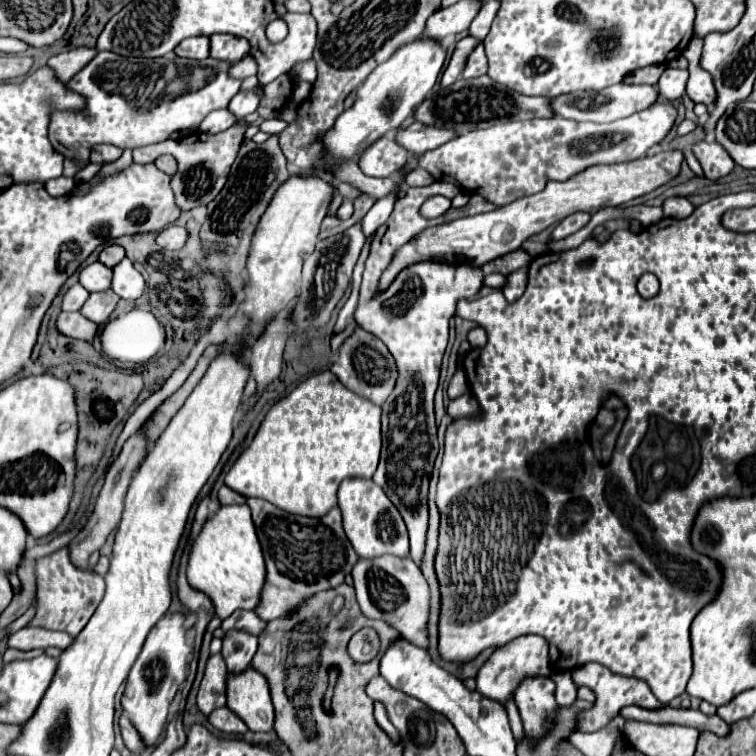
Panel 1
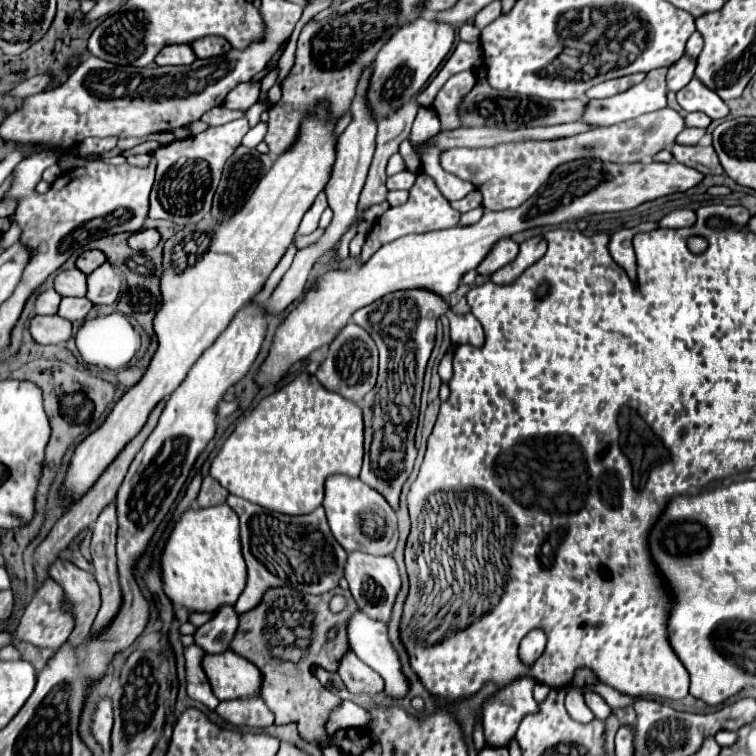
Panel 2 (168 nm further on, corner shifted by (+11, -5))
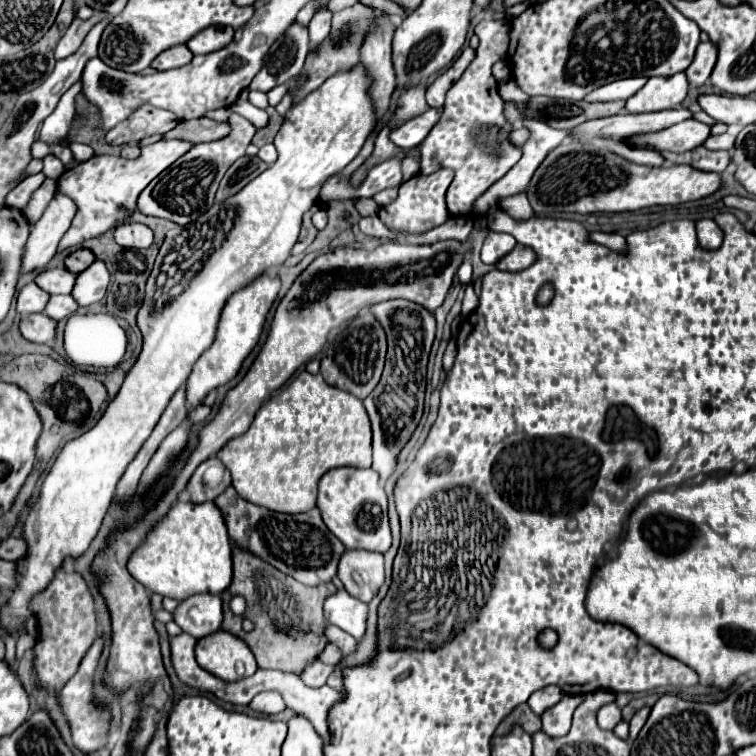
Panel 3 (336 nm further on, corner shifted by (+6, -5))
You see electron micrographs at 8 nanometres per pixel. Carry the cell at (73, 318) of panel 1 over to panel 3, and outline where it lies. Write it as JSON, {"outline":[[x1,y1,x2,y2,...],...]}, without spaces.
{"outline":[[34,313,20,319,20,333,32,343,52,345,56,335,56,321,44,313]]}

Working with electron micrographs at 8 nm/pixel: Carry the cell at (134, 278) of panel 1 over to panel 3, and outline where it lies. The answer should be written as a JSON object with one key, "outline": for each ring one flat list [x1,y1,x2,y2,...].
{"outline":[[94,261,88,269,76,275,72,297,80,307,102,301,110,283,110,273,102,261]]}

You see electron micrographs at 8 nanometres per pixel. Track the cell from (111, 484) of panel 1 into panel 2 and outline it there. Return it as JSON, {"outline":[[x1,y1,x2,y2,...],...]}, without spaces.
{"outline":[[57,559,51,565,49,575,59,585,63,585,67,593,67,607,71,607,75,613,75,631,71,633,69,641,77,645,91,631,93,619,97,617,99,611,101,597,97,581,89,571,79,569,75,563,67,559]]}

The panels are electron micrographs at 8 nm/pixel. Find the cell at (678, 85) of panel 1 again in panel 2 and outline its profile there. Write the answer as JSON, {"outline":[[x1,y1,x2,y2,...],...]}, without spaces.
{"outline":[[681,57,677,63,673,63,667,71,667,89,677,93,681,87,685,87,693,77,693,67,695,59,691,57]]}

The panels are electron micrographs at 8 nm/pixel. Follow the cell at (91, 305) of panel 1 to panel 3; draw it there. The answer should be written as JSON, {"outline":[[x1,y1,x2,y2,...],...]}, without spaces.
{"outline":[[52,295,50,297,50,303,46,305,44,313,54,319,54,321,60,321,60,319,66,319,70,317,74,311,78,309,78,305,74,303,74,299,70,295]]}

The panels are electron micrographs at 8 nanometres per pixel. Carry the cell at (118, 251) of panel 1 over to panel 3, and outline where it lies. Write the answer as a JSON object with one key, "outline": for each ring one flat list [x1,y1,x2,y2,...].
{"outline":[[76,249,74,253,70,253,66,259,64,259,64,267,72,273,80,273,84,271,92,261,94,261,94,253,88,251,88,249]]}

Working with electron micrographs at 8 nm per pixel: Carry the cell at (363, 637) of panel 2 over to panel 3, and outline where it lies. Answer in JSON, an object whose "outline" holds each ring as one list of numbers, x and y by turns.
{"outline":[[338,589,324,601,324,617,328,623,350,633,354,639,362,639,366,625,366,603,354,599,346,589]]}

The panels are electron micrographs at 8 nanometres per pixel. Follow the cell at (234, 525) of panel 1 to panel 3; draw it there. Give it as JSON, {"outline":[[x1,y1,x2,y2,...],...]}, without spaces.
{"outline":[[176,501,170,511,148,531,146,539,130,555,126,569,148,591,182,601,186,595,226,591,232,579,232,545,214,503]]}

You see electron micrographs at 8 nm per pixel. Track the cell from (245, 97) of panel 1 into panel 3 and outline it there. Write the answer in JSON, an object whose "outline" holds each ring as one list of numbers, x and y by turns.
{"outline":[[294,21,284,35,280,35,262,61,262,69,250,83,252,91,270,91,276,85,288,83,298,77,304,67,304,59,310,53,308,27]]}

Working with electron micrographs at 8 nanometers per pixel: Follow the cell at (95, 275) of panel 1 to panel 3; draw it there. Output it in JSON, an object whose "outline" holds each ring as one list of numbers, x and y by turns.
{"outline":[[56,267,56,269,44,269,42,273,38,273,34,283,50,295,56,295,56,293,68,295,74,287,74,279,76,279,74,273,66,271,64,267]]}

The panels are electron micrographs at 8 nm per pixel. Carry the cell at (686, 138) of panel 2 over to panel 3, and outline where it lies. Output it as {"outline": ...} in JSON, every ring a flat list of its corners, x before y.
{"outline":[[724,133,724,135,710,135,710,139,704,143,708,149,724,149,724,151,730,151,734,149,734,135,730,133]]}

